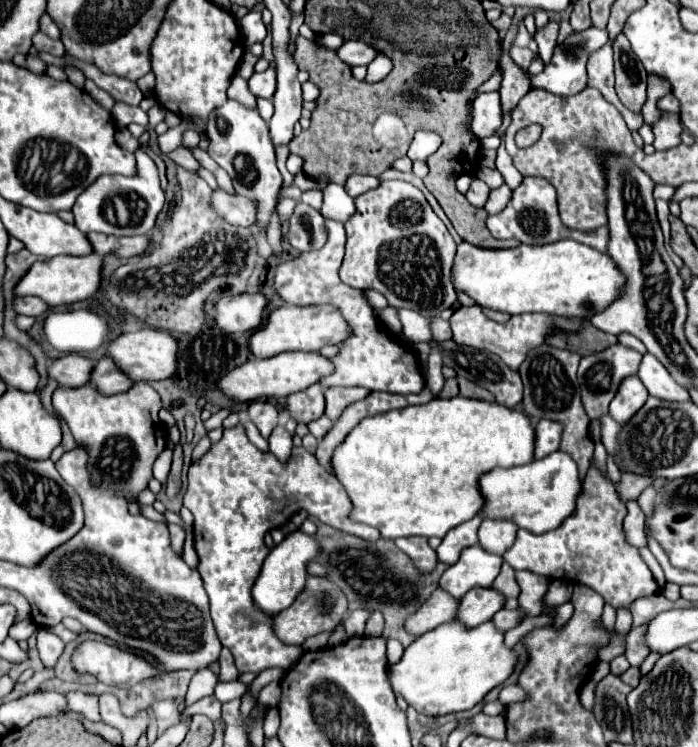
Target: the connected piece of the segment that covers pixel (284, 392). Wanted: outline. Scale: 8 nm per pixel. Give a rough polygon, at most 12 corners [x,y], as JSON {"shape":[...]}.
{"shape":[[323,355],[249,359],[215,387],[237,403],[287,397],[331,371]]}

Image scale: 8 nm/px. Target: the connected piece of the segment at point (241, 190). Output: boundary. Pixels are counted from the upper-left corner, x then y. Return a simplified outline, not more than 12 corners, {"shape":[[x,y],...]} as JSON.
{"shape":[[227,101],[209,115],[207,153],[259,229],[277,207],[281,173],[259,111]]}

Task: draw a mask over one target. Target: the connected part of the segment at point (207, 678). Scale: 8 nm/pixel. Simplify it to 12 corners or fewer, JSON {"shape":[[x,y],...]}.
{"shape":[[211,669],[193,675],[185,705],[213,695],[217,675]]}

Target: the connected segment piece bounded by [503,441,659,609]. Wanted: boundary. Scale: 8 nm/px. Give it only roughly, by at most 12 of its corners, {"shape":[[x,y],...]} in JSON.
{"shape":[[589,467],[576,514],[519,529],[515,571],[585,583],[617,609],[659,585],[621,529],[605,469]]}

